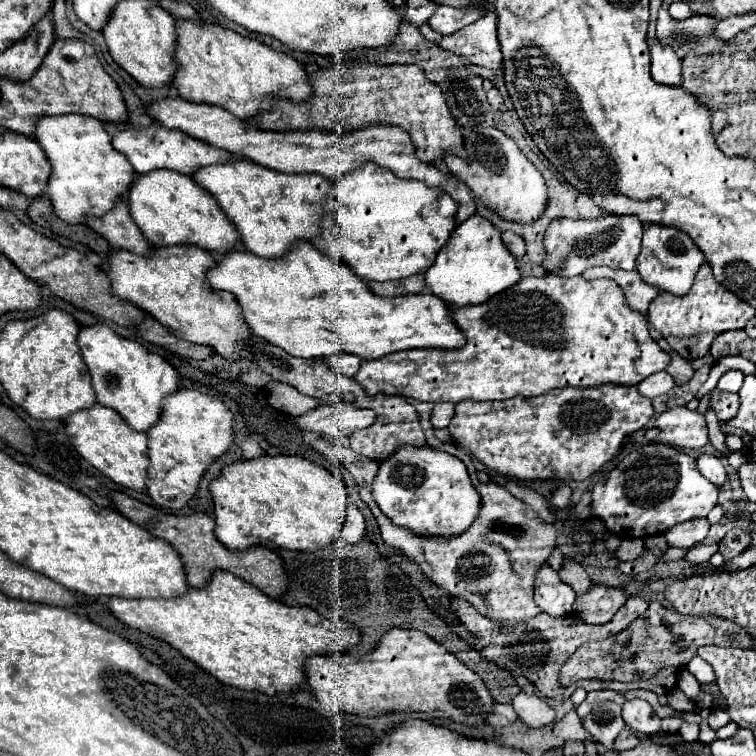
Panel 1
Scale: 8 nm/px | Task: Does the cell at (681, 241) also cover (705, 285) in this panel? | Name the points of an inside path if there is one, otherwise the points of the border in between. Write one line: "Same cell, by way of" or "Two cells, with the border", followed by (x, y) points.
Two cells, with the border (660, 291), (684, 296), (691, 289), (701, 264), (706, 261)

